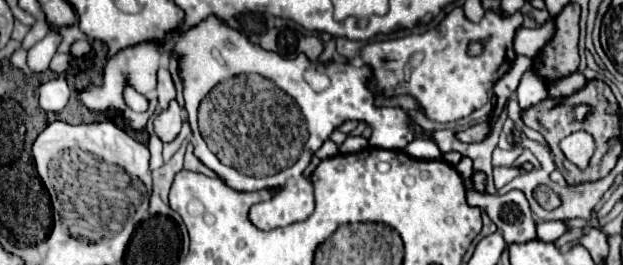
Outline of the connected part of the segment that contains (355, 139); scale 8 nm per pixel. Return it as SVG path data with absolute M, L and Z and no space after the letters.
M349 136L341 146L341 154L349 154L349 152L359 152L359 150L365 150L369 148L369 142L363 138L363 136Z

